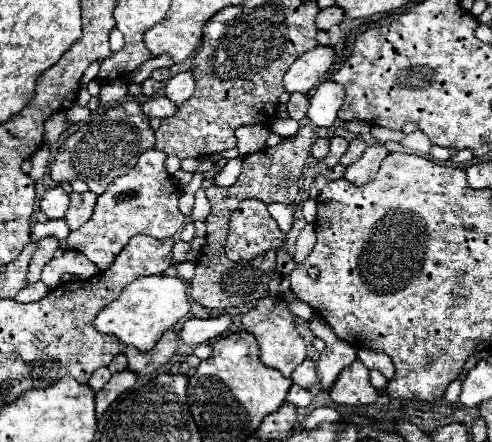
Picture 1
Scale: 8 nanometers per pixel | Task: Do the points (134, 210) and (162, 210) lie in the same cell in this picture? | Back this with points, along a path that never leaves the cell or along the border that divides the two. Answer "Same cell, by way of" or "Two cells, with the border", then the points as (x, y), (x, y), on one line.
Same cell, by way of (148, 212)

